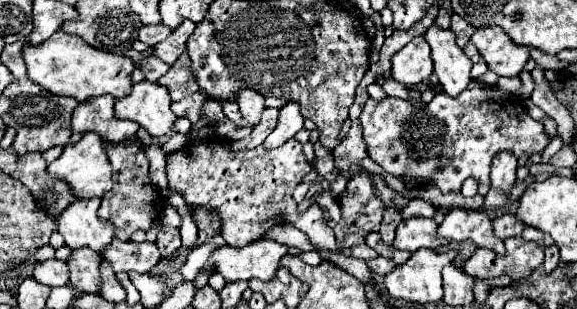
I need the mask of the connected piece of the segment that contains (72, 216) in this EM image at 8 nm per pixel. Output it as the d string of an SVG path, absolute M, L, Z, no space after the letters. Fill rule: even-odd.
M73 199L57 219L57 231L71 249L89 247L103 253L113 239L113 225L97 217L101 199Z

